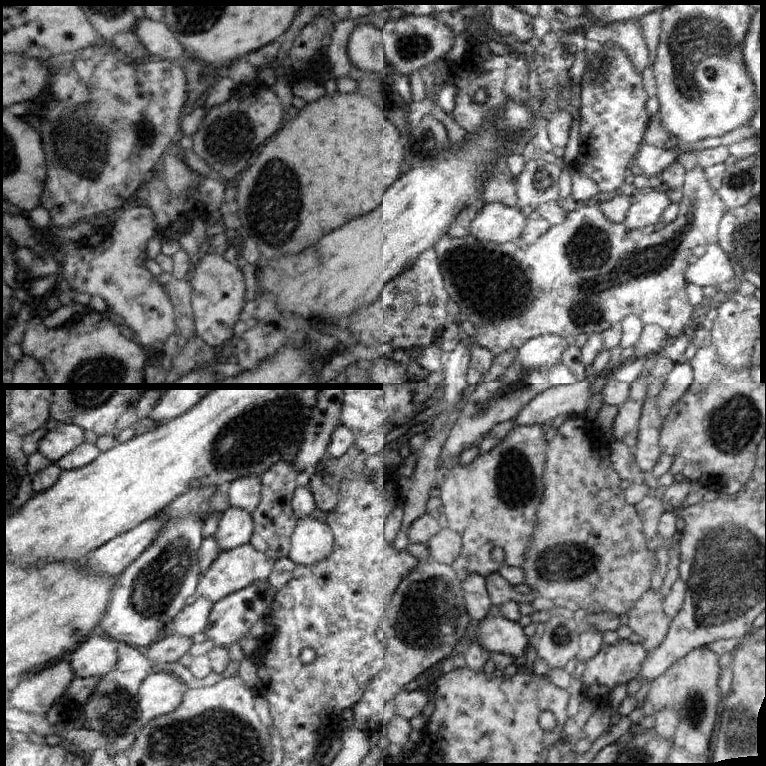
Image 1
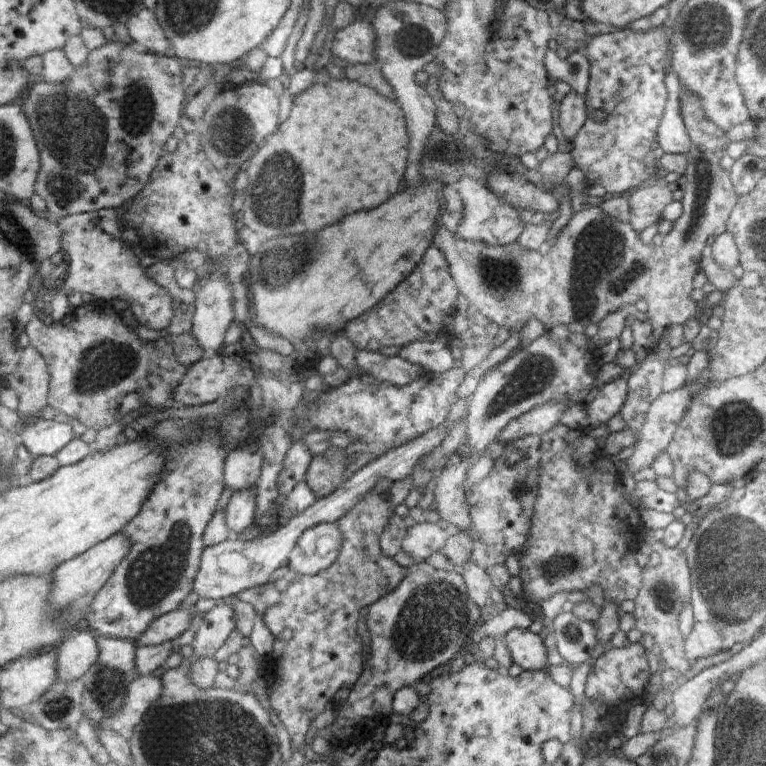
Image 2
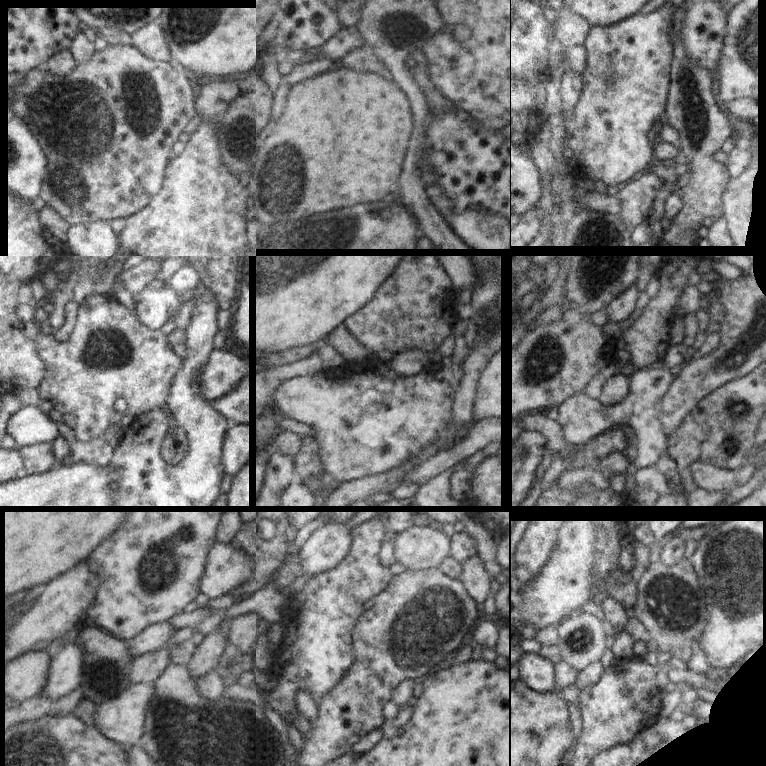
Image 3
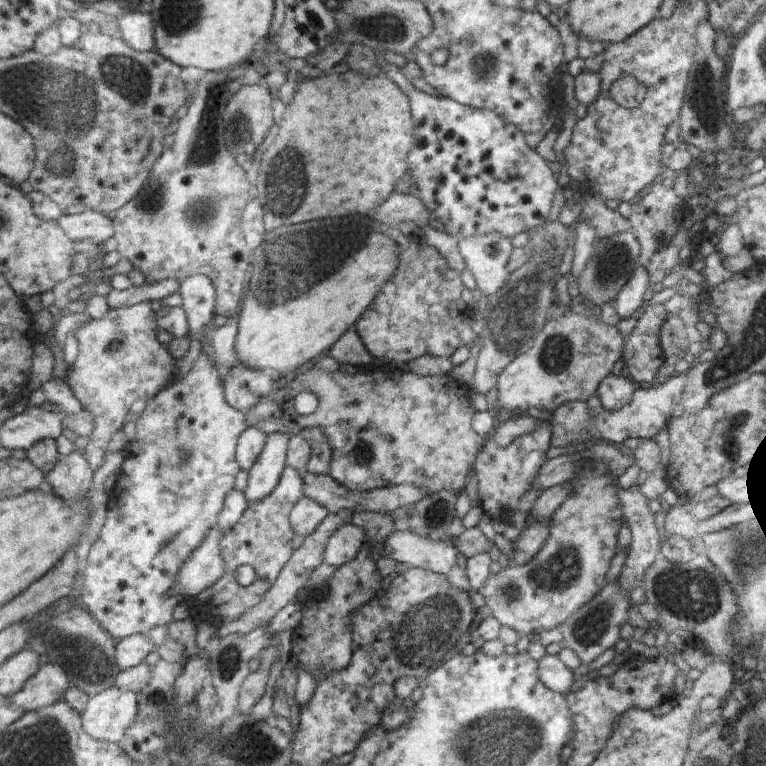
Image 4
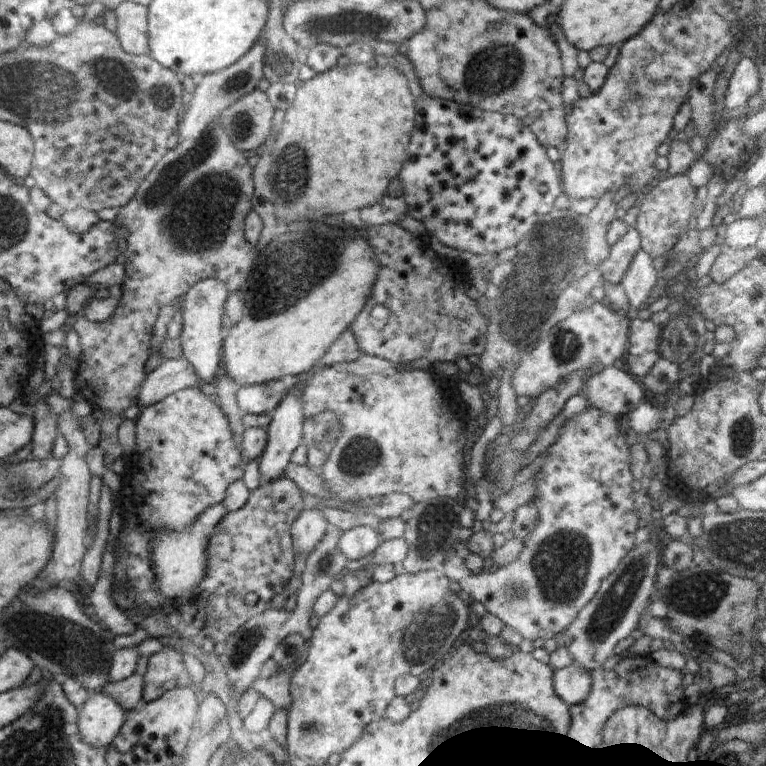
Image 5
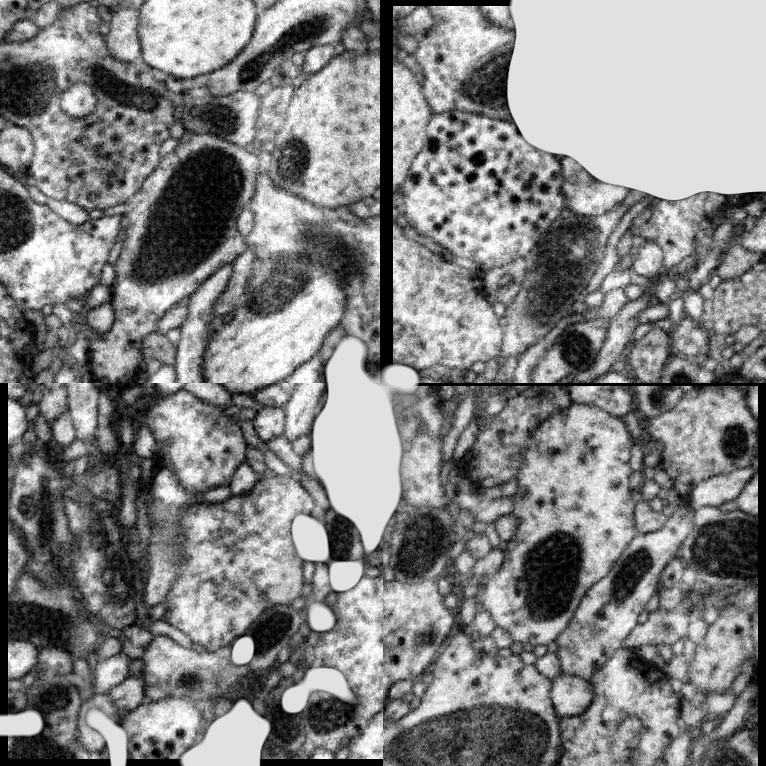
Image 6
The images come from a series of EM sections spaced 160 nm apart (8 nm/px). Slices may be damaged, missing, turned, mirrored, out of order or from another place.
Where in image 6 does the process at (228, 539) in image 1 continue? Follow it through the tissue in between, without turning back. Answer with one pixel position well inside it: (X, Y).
(304, 382)

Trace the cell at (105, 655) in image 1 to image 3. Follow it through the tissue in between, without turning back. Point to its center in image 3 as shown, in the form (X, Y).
(67, 673)

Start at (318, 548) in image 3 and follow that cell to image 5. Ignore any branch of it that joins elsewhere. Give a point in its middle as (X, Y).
(359, 542)

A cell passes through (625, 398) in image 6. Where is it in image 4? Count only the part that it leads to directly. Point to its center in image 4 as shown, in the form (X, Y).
(616, 392)

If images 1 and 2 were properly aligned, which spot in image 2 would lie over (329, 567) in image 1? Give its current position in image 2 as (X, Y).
(324, 561)

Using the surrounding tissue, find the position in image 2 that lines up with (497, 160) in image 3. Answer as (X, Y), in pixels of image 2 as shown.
(498, 167)

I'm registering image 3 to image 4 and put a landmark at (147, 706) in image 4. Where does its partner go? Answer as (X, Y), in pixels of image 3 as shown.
(152, 706)

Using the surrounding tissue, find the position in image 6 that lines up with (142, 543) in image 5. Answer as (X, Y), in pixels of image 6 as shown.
(149, 535)

